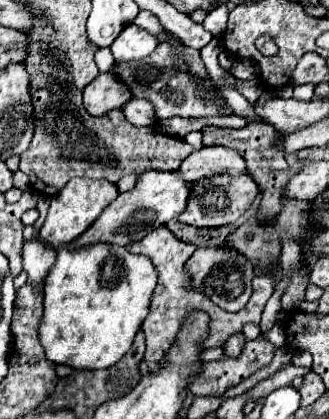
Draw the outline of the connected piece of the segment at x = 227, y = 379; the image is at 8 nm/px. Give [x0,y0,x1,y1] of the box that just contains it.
[189,338,279,396]

